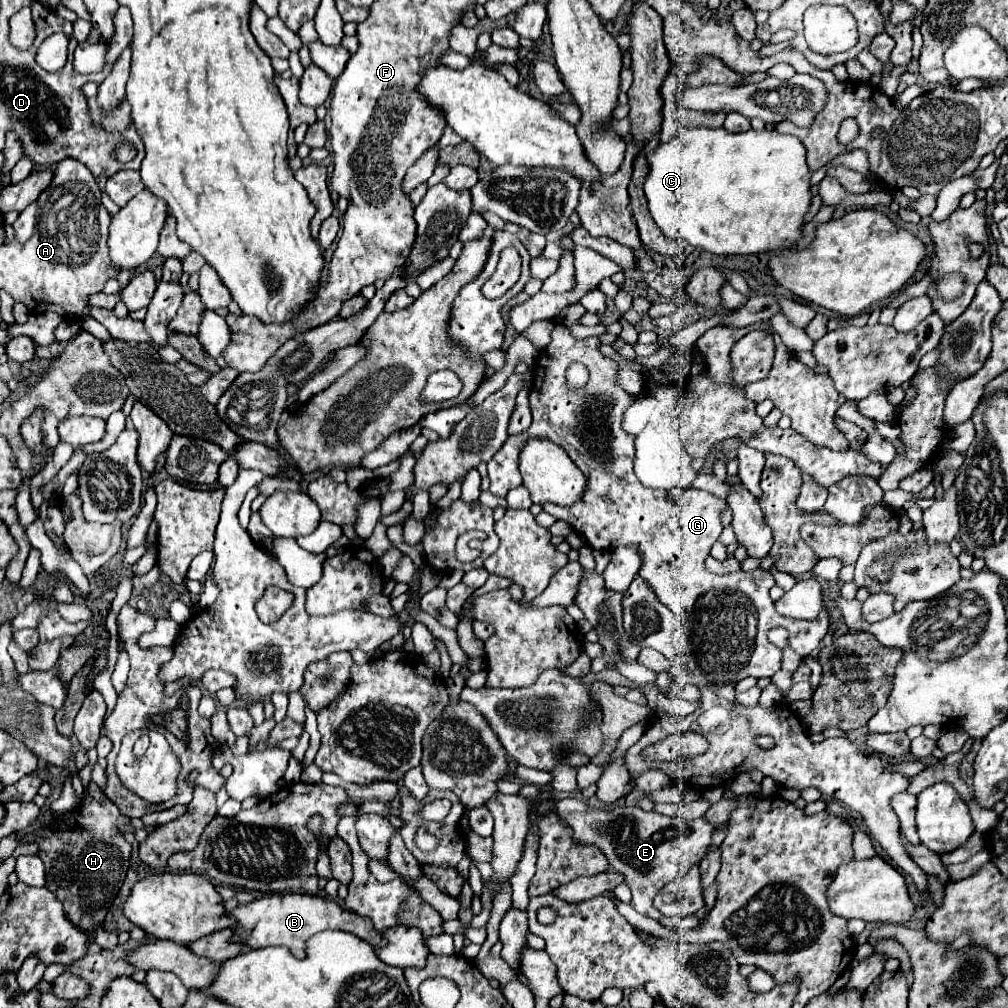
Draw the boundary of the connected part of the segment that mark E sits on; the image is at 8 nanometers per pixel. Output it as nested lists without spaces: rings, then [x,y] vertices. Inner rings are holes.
[[[578,802],[578,822],[568,824],[574,830],[574,842],[584,846],[598,846],[610,866],[626,876],[626,884],[632,890],[632,906],[654,920],[660,920],[662,914],[654,910],[654,896],[666,884],[682,874],[686,874],[688,866],[700,862],[710,846],[710,834],[714,826],[710,826],[704,818],[696,818],[690,824],[678,818],[670,818],[658,812],[646,812],[638,806],[630,808],[624,804],[614,804],[610,808],[588,808]]]

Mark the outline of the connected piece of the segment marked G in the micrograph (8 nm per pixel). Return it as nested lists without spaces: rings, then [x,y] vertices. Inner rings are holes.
[[[556,324],[556,328],[554,328],[554,332],[552,332],[552,342],[550,342],[550,344],[548,344],[548,348],[546,348],[546,350],[544,350],[544,352],[542,352],[542,354],[540,354],[540,356],[538,356],[538,360],[536,360],[536,364],[534,364],[534,380],[532,380],[532,390],[530,390],[530,410],[532,410],[532,416],[534,416],[534,420],[532,420],[532,426],[530,426],[530,428],[528,428],[528,430],[526,430],[526,432],[524,432],[524,434],[520,434],[520,436],[516,436],[516,438],[508,438],[508,440],[506,440],[506,444],[504,444],[504,446],[502,446],[502,448],[500,448],[500,450],[498,450],[498,454],[496,454],[496,456],[494,456],[494,458],[492,458],[492,460],[490,460],[490,462],[488,462],[488,478],[490,478],[490,492],[492,492],[492,494],[494,494],[494,496],[500,496],[500,498],[504,498],[504,496],[506,496],[506,492],[508,492],[508,490],[510,490],[510,488],[518,488],[518,486],[522,486],[522,476],[520,476],[520,472],[519,472],[519,453],[520,450],[522,450],[522,442],[526,442],[526,438],[548,438],[548,440],[552,440],[552,442],[554,442],[554,444],[558,444],[558,446],[562,446],[562,448],[564,448],[564,450],[566,450],[566,452],[576,452],[576,464],[578,464],[578,468],[580,468],[580,470],[582,470],[582,472],[584,472],[584,474],[586,474],[586,476],[588,476],[588,478],[590,478],[590,500],[580,500],[580,502],[578,502],[578,504],[574,504],[572,506],[557,506],[555,504],[552,503],[546,503],[544,505],[542,505],[543,510],[545,512],[547,512],[548,514],[552,514],[552,516],[554,516],[554,518],[556,518],[556,520],[564,520],[564,522],[568,522],[568,524],[570,524],[570,526],[572,526],[572,528],[574,528],[574,532],[578,532],[578,534],[582,534],[582,538],[584,538],[584,540],[586,540],[586,542],[588,542],[588,544],[590,544],[590,546],[592,546],[592,548],[594,548],[594,550],[608,550],[608,548],[610,548],[610,550],[612,550],[612,548],[618,548],[618,546],[634,546],[634,548],[636,548],[636,550],[638,550],[638,554],[642,554],[642,568],[640,568],[640,576],[642,576],[642,578],[644,578],[644,580],[646,580],[646,582],[648,582],[648,584],[650,584],[650,586],[652,586],[652,590],[654,590],[654,592],[656,592],[656,596],[658,596],[658,600],[660,600],[660,602],[666,606],[672,613],[674,613],[674,615],[676,615],[676,617],[678,616],[678,619],[680,619],[680,622],[678,622],[680,624],[680,626],[682,626],[682,629],[679,629],[678,633],[673,633],[672,635],[672,644],[674,646],[674,650],[676,650],[676,656],[674,656],[674,658],[666,658],[666,656],[662,656],[662,654],[660,654],[660,652],[656,652],[656,650],[642,650],[642,654],[640,654],[640,658],[638,658],[638,660],[640,660],[640,664],[642,664],[642,666],[646,666],[646,668],[652,668],[652,670],[656,670],[656,672],[662,672],[662,670],[666,670],[666,672],[670,672],[670,674],[674,674],[674,678],[680,678],[680,680],[686,680],[686,682],[684,682],[684,684],[696,684],[696,686],[698,686],[698,688],[700,688],[700,692],[702,692],[702,698],[704,698],[704,710],[696,710],[696,712],[694,712],[694,714],[690,714],[690,716],[686,716],[686,718],[682,718],[682,720],[680,720],[680,718],[678,718],[678,716],[668,716],[668,714],[663,714],[663,713],[654,713],[652,720],[650,720],[650,724],[648,724],[648,726],[646,726],[646,730],[644,730],[644,734],[642,734],[642,738],[640,738],[640,740],[638,740],[638,748],[636,748],[636,750],[638,750],[638,754],[636,754],[636,760],[640,760],[640,750],[642,750],[642,748],[644,748],[644,746],[648,746],[648,744],[652,744],[652,742],[658,742],[658,740],[662,740],[662,738],[666,738],[666,736],[668,736],[668,734],[678,734],[678,722],[680,722],[680,726],[682,726],[682,732],[688,732],[688,730],[694,730],[694,732],[698,732],[698,734],[702,734],[702,736],[704,736],[704,738],[706,738],[706,740],[708,740],[708,742],[710,742],[710,748],[708,748],[708,750],[706,750],[706,752],[704,752],[704,754],[702,754],[702,756],[698,756],[698,758],[696,758],[696,760],[694,760],[694,762],[686,762],[686,766],[688,766],[688,768],[678,768],[678,772],[668,772],[668,774],[670,774],[670,778],[674,778],[674,780],[678,780],[678,782],[684,782],[684,784],[686,784],[686,786],[690,786],[690,788],[692,788],[692,790],[696,790],[696,792],[698,792],[698,794],[700,794],[700,792],[704,792],[704,790],[714,790],[714,788],[724,788],[724,786],[726,786],[726,784],[728,784],[728,782],[730,782],[730,778],[732,778],[732,776],[736,776],[736,774],[740,774],[740,772],[752,772],[752,770],[760,770],[760,772],[762,772],[762,774],[764,774],[764,776],[772,776],[772,778],[774,778],[774,780],[776,780],[776,782],[780,782],[780,784],[782,784],[782,786],[784,786],[784,788],[792,788],[792,790],[802,790],[802,788],[806,788],[806,786],[814,786],[814,788],[818,788],[818,790],[820,790],[820,792],[822,792],[822,794],[826,794],[826,796],[832,796],[832,798],[834,798],[834,800],[838,800],[838,802],[840,802],[840,804],[844,804],[844,806],[846,806],[846,808],[850,808],[850,810],[854,810],[854,812],[858,812],[858,814],[860,814],[860,816],[862,816],[862,818],[864,818],[864,822],[866,822],[866,826],[868,826],[868,830],[870,830],[870,834],[872,834],[872,838],[874,838],[874,840],[876,840],[876,842],[878,842],[878,844],[880,844],[880,846],[882,846],[882,848],[884,848],[884,850],[886,850],[886,852],[888,852],[888,856],[890,856],[890,858],[892,858],[892,860],[894,860],[894,862],[896,862],[896,864],[898,864],[898,866],[900,866],[900,868],[902,868],[902,870],[904,870],[904,872],[906,872],[906,874],[908,874],[908,876],[910,876],[910,878],[912,878],[912,880],[914,880],[914,884],[916,884],[916,888],[918,888],[918,890],[920,890],[920,892],[926,892],[926,888],[928,888],[928,876],[926,876],[926,874],[924,874],[924,872],[922,872],[922,870],[920,870],[920,866],[918,866],[918,864],[916,864],[916,862],[914,862],[914,860],[912,860],[912,858],[910,858],[910,856],[908,856],[908,854],[906,854],[906,848],[904,848],[904,842],[902,842],[902,838],[900,838],[900,828],[898,828],[898,816],[896,816],[896,814],[894,814],[894,810],[892,810],[892,806],[890,806],[890,798],[892,798],[892,796],[894,796],[894,794],[900,794],[900,792],[906,792],[906,788],[908,788],[908,778],[906,778],[906,776],[902,776],[902,774],[896,774],[896,772],[882,772],[882,770],[884,770],[884,768],[886,768],[886,766],[888,766],[888,764],[892,764],[892,760],[886,760],[886,758],[880,758],[880,756],[870,756],[870,754],[864,754],[864,752],[862,752],[862,750],[858,750],[858,748],[856,748],[856,746],[854,746],[854,744],[852,744],[852,742],[848,742],[848,740],[844,740],[844,738],[826,738],[826,740],[824,740],[824,742],[820,742],[820,744],[812,744],[812,742],[810,742],[810,738],[808,738],[808,734],[806,734],[806,730],[804,730],[804,724],[802,724],[802,720],[800,720],[800,716],[798,716],[798,714],[794,714],[794,712],[792,712],[792,710],[790,710],[789,706],[784,705],[783,703],[779,703],[777,705],[775,705],[772,708],[762,708],[762,706],[756,705],[754,707],[751,708],[744,708],[744,706],[740,706],[740,704],[736,704],[736,702],[734,702],[734,686],[736,686],[736,682],[738,682],[738,680],[742,680],[742,678],[746,678],[746,676],[772,676],[772,674],[774,674],[774,672],[778,672],[778,668],[780,668],[780,658],[782,658],[782,650],[780,650],[780,648],[776,648],[776,646],[774,646],[774,644],[770,644],[770,640],[768,640],[768,632],[770,632],[770,630],[772,630],[772,628],[778,628],[778,626],[784,626],[784,628],[786,628],[786,630],[788,630],[788,632],[790,632],[790,646],[792,646],[792,648],[794,648],[794,650],[796,650],[796,652],[798,652],[798,654],[800,654],[800,656],[802,656],[802,658],[806,658],[806,656],[808,656],[808,654],[812,654],[812,650],[816,650],[816,648],[818,648],[818,644],[820,644],[820,640],[822,640],[822,638],[824,638],[824,636],[826,636],[826,632],[828,632],[828,622],[830,622],[830,612],[828,612],[828,610],[830,610],[830,608],[834,608],[834,602],[829,599],[827,596],[823,596],[824,598],[824,610],[822,610],[822,614],[820,614],[820,616],[818,616],[818,618],[814,618],[814,620],[796,620],[796,619],[792,619],[792,618],[786,618],[786,616],[782,616],[782,614],[778,614],[778,612],[776,612],[776,606],[774,606],[774,602],[772,602],[772,598],[770,598],[770,594],[768,594],[768,590],[770,590],[770,588],[772,588],[772,584],[774,584],[774,580],[772,580],[772,574],[770,574],[770,572],[768,572],[768,570],[762,570],[762,568],[756,568],[756,570],[752,570],[752,572],[744,572],[744,570],[740,569],[735,573],[732,574],[727,574],[727,575],[715,575],[711,572],[706,572],[706,570],[704,570],[704,560],[706,560],[706,556],[708,556],[708,554],[710,554],[710,548],[712,548],[712,544],[714,544],[714,542],[716,542],[716,540],[718,540],[718,534],[720,534],[720,532],[722,532],[722,528],[724,528],[724,526],[722,526],[722,520],[720,520],[720,518],[722,518],[722,514],[724,514],[724,510],[726,510],[726,508],[728,508],[728,504],[726,504],[726,502],[724,502],[724,498],[714,498],[714,494],[710,494],[710,492],[704,492],[704,490],[697,490],[697,489],[687,489],[685,491],[685,494],[683,496],[683,499],[679,499],[678,500],[678,504],[676,504],[676,506],[672,506],[672,504],[668,504],[668,502],[666,502],[666,498],[664,498],[664,492],[660,492],[660,490],[652,490],[652,488],[646,488],[646,486],[644,486],[644,484],[642,484],[642,482],[640,482],[640,480],[638,480],[638,478],[636,478],[636,474],[634,474],[634,470],[632,470],[632,468],[634,468],[634,438],[632,438],[632,436],[628,436],[628,434],[626,434],[626,432],[624,432],[624,430],[622,430],[622,426],[620,426],[620,420],[622,420],[622,412],[624,412],[624,408],[628,408],[628,406],[630,406],[630,404],[632,404],[632,402],[634,402],[634,396],[630,396],[630,394],[628,394],[628,392],[624,392],[624,390],[622,390],[622,388],[620,388],[620,386],[618,386],[618,384],[616,384],[616,380],[614,380],[614,376],[616,376],[616,362],[614,362],[614,360],[610,360],[610,358],[606,358],[606,356],[602,356],[602,354],[600,354],[600,350],[598,350],[598,338],[596,338],[596,336],[590,336],[590,338],[584,338],[584,340],[576,340],[576,338],[572,338],[572,336],[570,336],[570,332],[568,332],[568,328],[566,328],[566,326],[564,326],[564,324]],[[572,362],[584,362],[584,366],[586,366],[586,368],[588,368],[588,372],[590,372],[590,380],[588,380],[586,386],[584,386],[583,388],[580,388],[580,392],[570,392],[570,390],[568,390],[568,388],[566,388],[566,378],[564,378],[564,374],[566,374],[566,368],[568,368],[568,366],[570,366],[570,364],[572,364]],[[580,432],[582,432],[582,434],[590,434],[590,442],[588,442],[588,440],[586,440],[586,438],[584,438],[584,436],[578,436],[578,434],[580,434]],[[762,734],[764,734],[764,736],[770,736],[770,738],[772,738],[772,740],[774,740],[774,746],[772,746],[772,748],[768,748],[768,750],[764,750],[764,748],[760,748],[760,746],[758,746],[758,744],[756,744],[756,736],[762,736]]]

